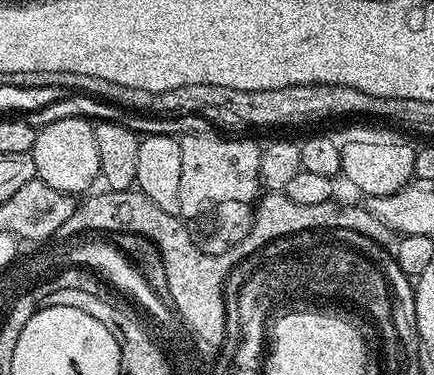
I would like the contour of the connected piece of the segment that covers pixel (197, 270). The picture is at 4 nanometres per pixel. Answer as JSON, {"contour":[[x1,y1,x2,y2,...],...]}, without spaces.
{"contour":[[104,188,101,191,101,194,96,194,97,192,89,193,77,205,74,216,70,216,70,220,66,220,66,224,62,224,62,228,58,228,56,238,60,240,72,238,75,234,82,233,83,230,105,230,105,235,108,236,114,234,146,236,156,245,158,252,162,256,164,271,171,280,170,296,173,298,173,302,179,302,179,310,183,310,183,320,191,322,192,326,196,327,197,333,201,334,201,337,210,340,223,341,224,339,224,325,226,324,224,285,226,284,228,274,246,256,258,252,258,248,262,248,279,238,301,236,300,234,306,233,307,230,329,230,329,232,349,230,350,232,362,232,362,236,370,236,370,240,381,244,391,243,394,238,392,230,386,224,382,224,382,220,378,220,378,216,374,216,374,212,370,212,365,205,355,206,352,202,340,203,339,200,333,200,326,204,297,204,296,201,290,200,290,196,286,196,282,192,268,192,255,203,252,227,241,242,231,243,226,248,229,250,224,250,221,254,204,254,203,248,192,239,191,232,184,227,187,226,185,219,166,212,163,208,158,208,158,204,154,204,154,200,150,200,150,196,146,196,142,191,135,188,130,190,109,190]]}

